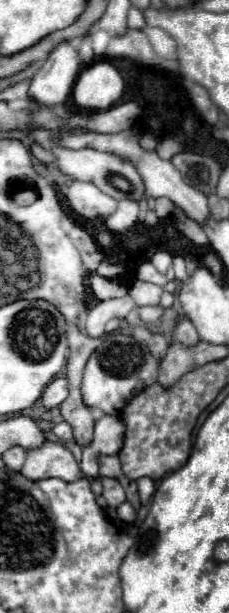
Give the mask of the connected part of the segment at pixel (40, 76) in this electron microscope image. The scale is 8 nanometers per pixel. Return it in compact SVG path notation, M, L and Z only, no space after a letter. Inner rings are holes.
M61 42L33 76L29 98L41 106L65 104L79 76L79 68L81 60L73 44Z

